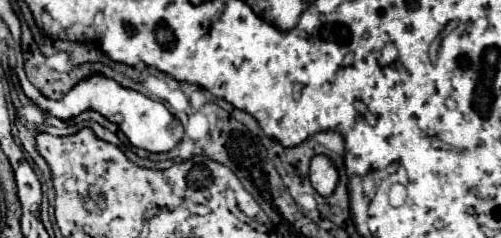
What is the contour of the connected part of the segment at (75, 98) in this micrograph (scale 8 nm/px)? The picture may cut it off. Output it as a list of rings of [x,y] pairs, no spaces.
[[[18,61],[16,65],[16,73],[18,73],[18,79],[20,79],[20,85],[22,85],[22,91],[24,95],[36,103],[42,111],[50,113],[52,117],[56,119],[62,119],[62,121],[68,121],[72,119],[74,115],[86,111],[86,109],[94,109],[98,111],[102,117],[108,117],[108,121],[116,123],[120,127],[120,131],[128,137],[128,141],[134,145],[134,147],[140,147],[140,149],[146,149],[150,153],[166,153],[170,149],[174,149],[180,141],[182,141],[182,135],[184,135],[184,129],[180,125],[180,121],[158,101],[152,101],[148,99],[146,95],[138,93],[138,91],[132,91],[132,89],[124,89],[120,87],[116,81],[112,79],[106,79],[106,77],[100,77],[100,75],[94,75],[86,81],[80,81],[70,93],[66,93],[64,99],[60,101],[48,101],[26,77],[24,69],[22,69],[22,61]]]

